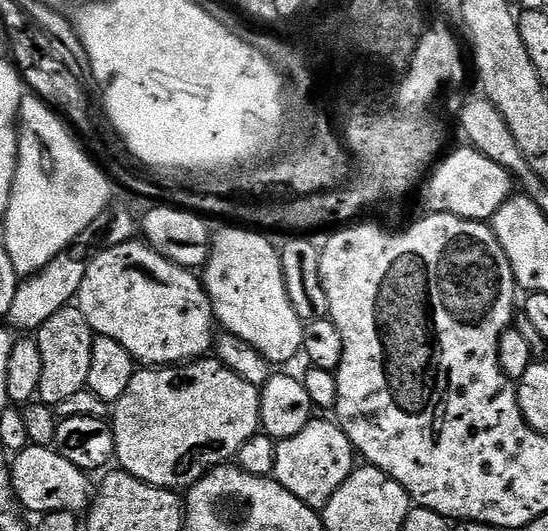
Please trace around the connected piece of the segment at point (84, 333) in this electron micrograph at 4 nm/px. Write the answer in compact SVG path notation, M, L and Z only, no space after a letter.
M69 306L54 314L54 318L50 318L42 327L36 329L34 339L38 354L42 358L42 382L38 393L41 405L61 404L66 402L66 398L74 398L74 394L87 389L94 336L79 307Z

